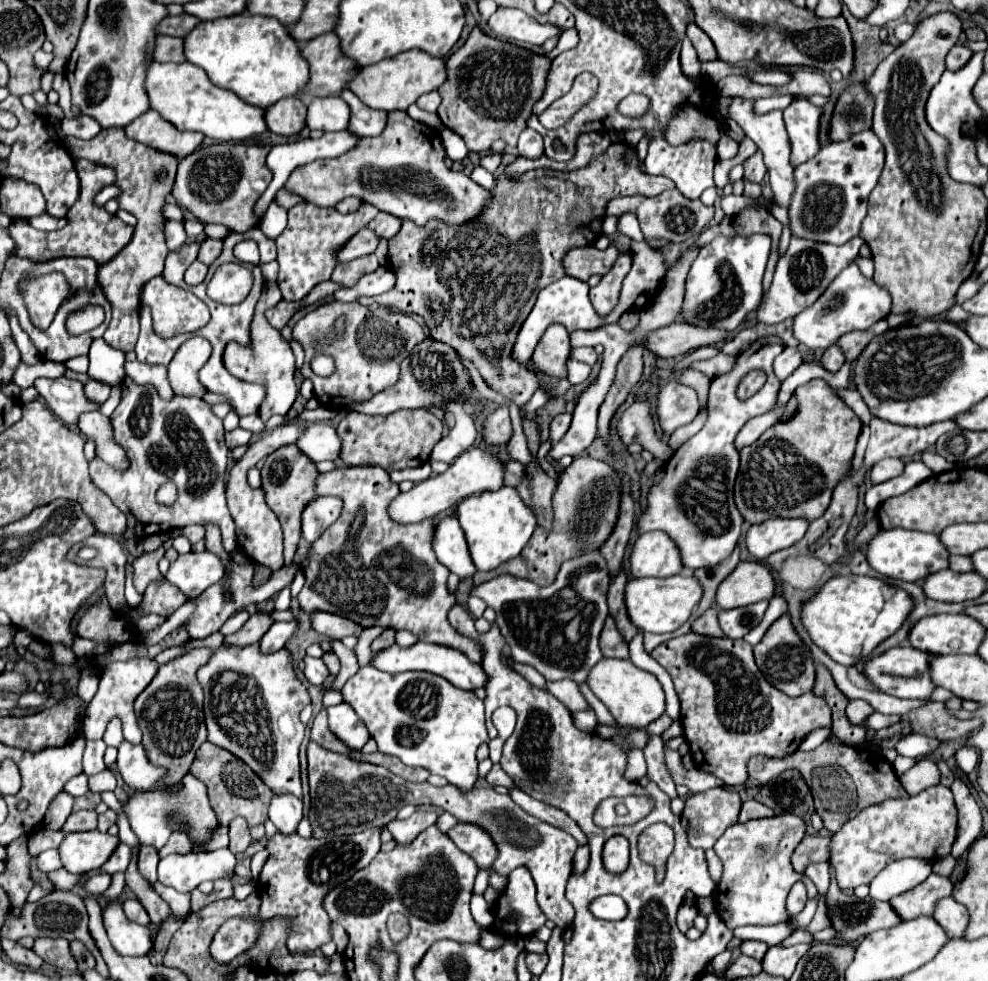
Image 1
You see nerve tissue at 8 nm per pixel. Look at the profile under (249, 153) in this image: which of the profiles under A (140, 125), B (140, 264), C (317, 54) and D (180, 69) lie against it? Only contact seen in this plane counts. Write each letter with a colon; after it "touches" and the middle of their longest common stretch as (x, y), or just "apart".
A: touches (192, 152)
B: touches (175, 175)
C: apart
D: touches (226, 141)

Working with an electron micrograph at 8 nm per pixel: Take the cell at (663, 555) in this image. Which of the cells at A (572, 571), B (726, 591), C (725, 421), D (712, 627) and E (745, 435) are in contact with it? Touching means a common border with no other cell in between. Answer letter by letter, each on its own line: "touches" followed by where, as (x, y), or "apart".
A: apart
B: apart
C: touches (670, 538)
D: apart
E: apart

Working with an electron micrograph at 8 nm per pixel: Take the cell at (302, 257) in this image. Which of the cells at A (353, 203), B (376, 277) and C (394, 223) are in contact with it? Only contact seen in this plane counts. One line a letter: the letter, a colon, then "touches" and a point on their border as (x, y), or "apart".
A: touches (351, 212)
B: apart
C: touches (372, 219)

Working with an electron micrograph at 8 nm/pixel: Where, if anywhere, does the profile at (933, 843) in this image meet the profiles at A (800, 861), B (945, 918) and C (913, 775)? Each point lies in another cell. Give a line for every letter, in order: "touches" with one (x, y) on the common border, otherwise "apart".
A: touches (829, 849)
B: apart
C: touches (923, 790)

